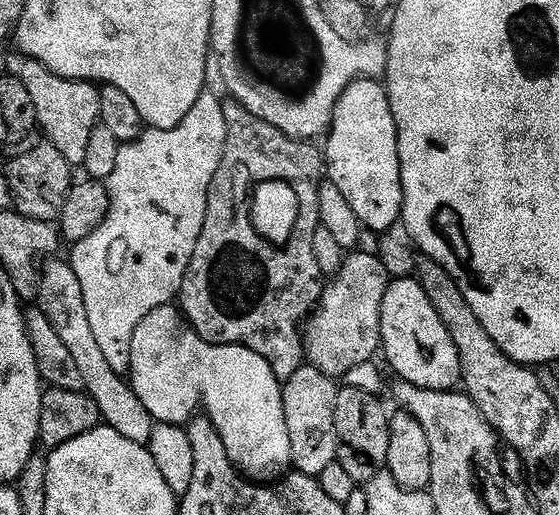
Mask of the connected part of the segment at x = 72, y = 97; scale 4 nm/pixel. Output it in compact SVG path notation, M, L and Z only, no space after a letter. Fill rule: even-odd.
M25 59L18 69L22 86L30 93L34 101L34 110L38 110L38 122L41 133L47 143L53 144L73 166L82 166L86 162L86 150L90 146L90 134L100 124L100 88L87 80L71 80L54 74L42 62Z

